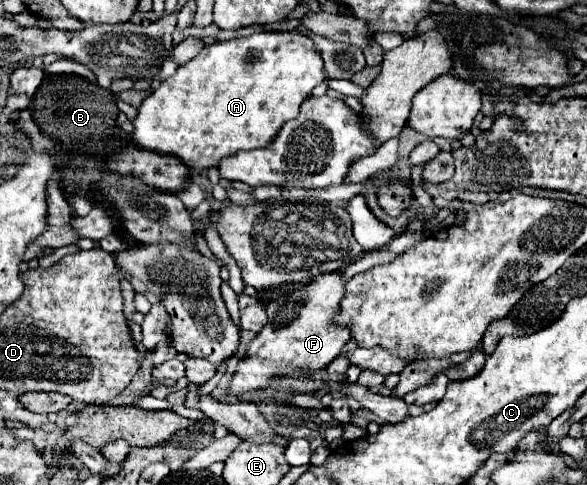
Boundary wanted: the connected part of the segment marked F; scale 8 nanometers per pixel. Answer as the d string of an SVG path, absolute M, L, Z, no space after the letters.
M321 273L307 285L271 301L267 305L269 323L249 343L245 363L237 367L229 393L241 395L251 389L261 389L273 375L293 375L293 369L321 369L327 367L351 339L351 329L333 323L335 315L341 313L341 299L345 295L343 273Z

